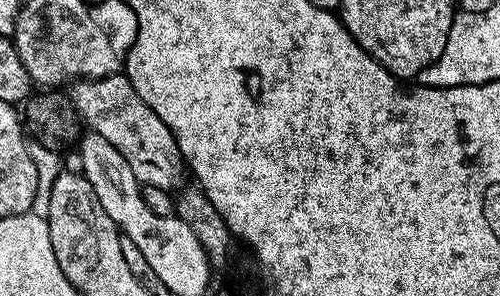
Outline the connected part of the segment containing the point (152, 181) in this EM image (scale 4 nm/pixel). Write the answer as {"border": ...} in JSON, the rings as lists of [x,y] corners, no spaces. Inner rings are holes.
{"border":[[[125,75],[79,79],[73,82],[72,88],[72,100],[79,118],[85,124],[87,121],[90,124],[87,126],[93,132],[104,135],[104,139],[108,139],[108,143],[112,143],[112,147],[124,155],[139,185],[173,190],[183,184],[182,152],[178,149],[172,131],[162,122],[160,115],[156,115],[156,111],[152,111],[152,107],[148,107],[140,95],[136,95]]]}

